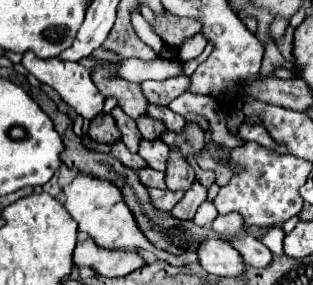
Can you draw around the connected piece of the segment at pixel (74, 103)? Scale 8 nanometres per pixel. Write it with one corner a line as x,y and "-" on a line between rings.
24,52
22,56
22,66
34,76
38,78
40,82
52,86
60,98
72,106
82,118
96,118
98,114
102,114
102,106
104,106
104,96
100,94
100,90
94,86
92,78
90,78
90,72
80,64
80,62
68,62
68,60
60,60
60,58
48,58
48,60
42,60
38,58
34,52

